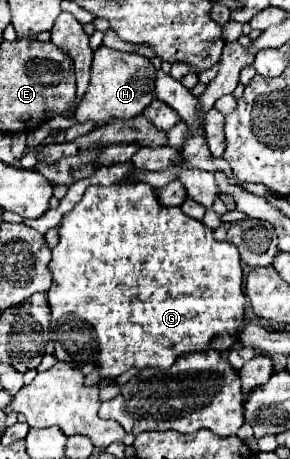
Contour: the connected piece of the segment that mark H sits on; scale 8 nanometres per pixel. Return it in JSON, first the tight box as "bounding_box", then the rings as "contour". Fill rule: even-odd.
{"bounding_box":[76,46,156,124],"contour":[[[100,46],[98,50],[94,50],[90,84],[76,108],[76,120],[78,122],[94,120],[96,124],[106,124],[110,118],[138,116],[154,100],[154,82],[156,82],[154,74],[156,68],[146,56]]]}

